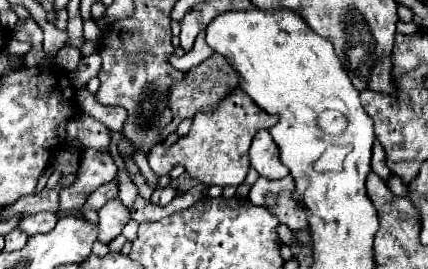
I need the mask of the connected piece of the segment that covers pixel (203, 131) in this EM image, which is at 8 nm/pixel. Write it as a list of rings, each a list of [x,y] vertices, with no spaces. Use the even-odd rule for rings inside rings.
[[[235,88],[215,108],[209,112],[199,112],[193,118],[189,134],[179,138],[171,148],[165,148],[165,144],[155,144],[149,150],[147,160],[157,176],[169,174],[175,164],[185,164],[187,174],[207,186],[239,186],[249,172],[249,146],[253,136],[263,128],[271,128],[273,124],[277,124],[275,116],[269,116],[265,110],[255,106],[255,102],[241,88]]]

